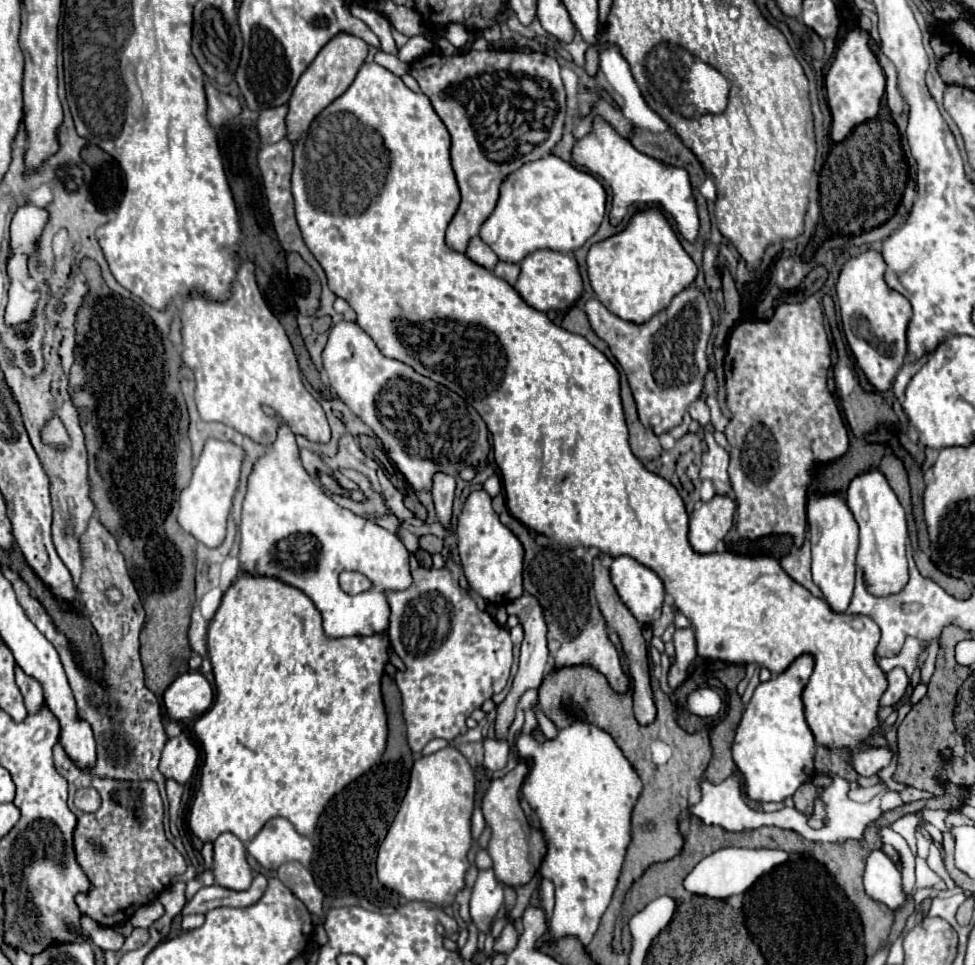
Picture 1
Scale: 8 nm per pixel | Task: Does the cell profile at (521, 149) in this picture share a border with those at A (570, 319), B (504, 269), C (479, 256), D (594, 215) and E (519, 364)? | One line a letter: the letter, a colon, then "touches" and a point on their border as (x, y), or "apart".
A: apart
B: apart
C: touches (469, 242)
D: touches (501, 184)
E: touches (452, 170)

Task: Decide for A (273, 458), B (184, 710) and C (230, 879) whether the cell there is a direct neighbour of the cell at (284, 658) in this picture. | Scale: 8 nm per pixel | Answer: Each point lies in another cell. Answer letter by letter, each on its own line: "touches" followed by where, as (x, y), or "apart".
A: touches (312, 604)
B: touches (208, 709)
C: touches (232, 834)

